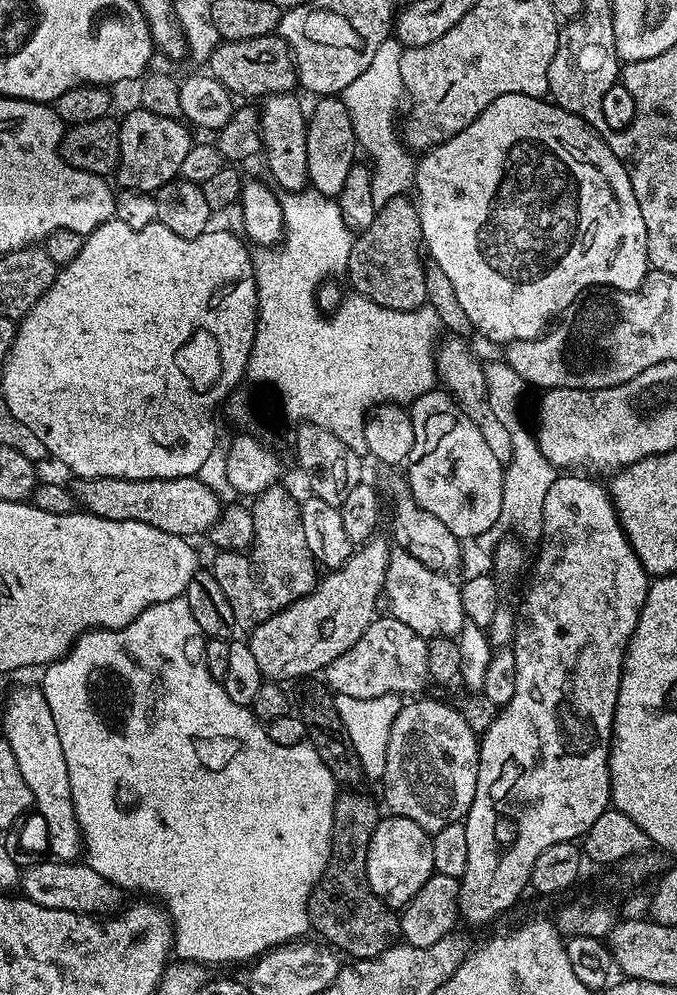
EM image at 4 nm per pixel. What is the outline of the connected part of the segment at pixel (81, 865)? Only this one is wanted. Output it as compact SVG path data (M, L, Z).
M47 859L41 864L40 861L33 862L30 867L23 869L18 885L19 891L24 891L21 892L23 899L32 900L38 906L46 906L54 910L83 912L85 914L108 914L121 907L122 890L119 886L110 883L106 878L102 878L102 874L95 872L87 862Z

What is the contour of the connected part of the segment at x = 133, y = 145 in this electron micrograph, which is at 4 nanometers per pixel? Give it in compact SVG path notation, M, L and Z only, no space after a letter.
M136 106L133 112L128 112L124 120L119 121L120 125L120 167L116 169L115 179L120 179L121 189L132 189L134 191L155 194L162 186L166 186L170 181L177 179L182 172L182 162L186 159L186 154L190 153L194 145L194 139L188 133L189 125L181 122L176 116L163 116L154 114L146 110L143 106Z

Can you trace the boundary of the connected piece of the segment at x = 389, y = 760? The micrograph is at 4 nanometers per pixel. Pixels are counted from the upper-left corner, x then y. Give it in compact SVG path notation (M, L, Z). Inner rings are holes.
M413 699L413 704L405 703L394 726L390 730L390 742L386 746L386 766L382 779L384 796L393 813L418 822L429 834L442 830L444 826L459 824L467 816L474 802L474 790L478 782L478 762L480 745L478 736L464 720L459 707L450 708L440 700Z

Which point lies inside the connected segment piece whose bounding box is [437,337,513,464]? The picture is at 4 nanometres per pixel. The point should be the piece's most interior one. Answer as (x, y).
(463, 375)

